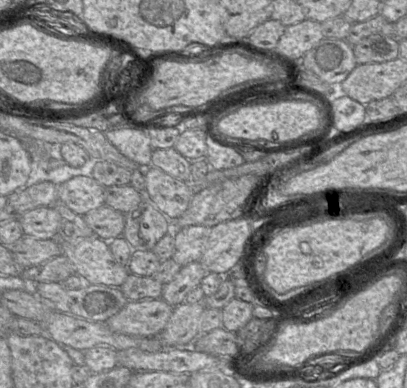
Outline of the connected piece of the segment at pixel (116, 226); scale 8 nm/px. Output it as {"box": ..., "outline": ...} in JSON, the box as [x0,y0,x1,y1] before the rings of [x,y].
{"box":[83,204,125,241],"outline":[[[106,204],[89,211],[83,218],[95,235],[106,241],[122,236],[125,228],[124,213]]]}

